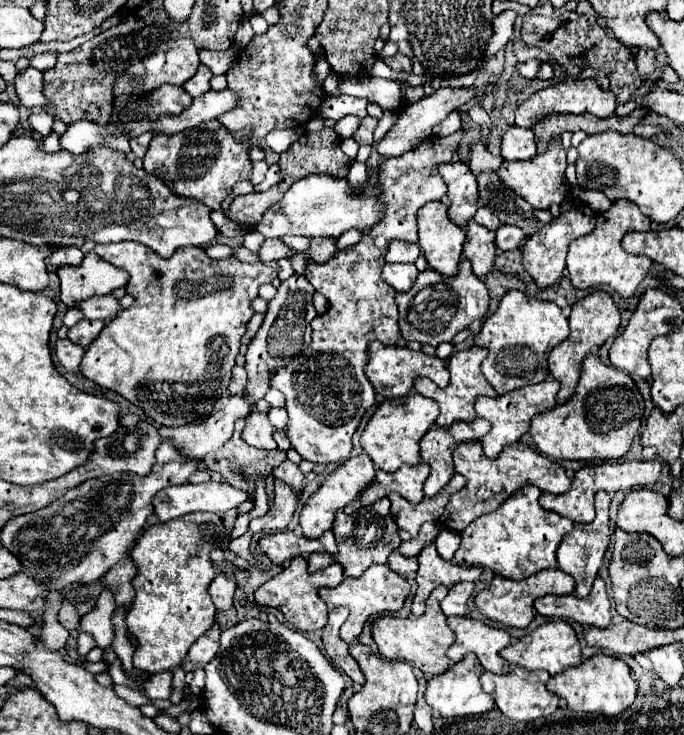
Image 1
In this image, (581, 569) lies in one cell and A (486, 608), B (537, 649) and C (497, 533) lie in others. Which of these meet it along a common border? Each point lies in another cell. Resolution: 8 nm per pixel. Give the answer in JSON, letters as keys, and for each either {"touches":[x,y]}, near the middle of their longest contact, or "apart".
{"A":{"touches":[569,576]},"B":"apart","C":{"touches":[560,544]}}

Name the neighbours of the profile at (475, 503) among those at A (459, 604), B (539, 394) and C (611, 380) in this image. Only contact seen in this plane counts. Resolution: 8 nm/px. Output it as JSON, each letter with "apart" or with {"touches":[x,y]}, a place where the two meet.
{"A":"apart","B":{"touches":[499,453]},"C":{"touches":[544,455]}}

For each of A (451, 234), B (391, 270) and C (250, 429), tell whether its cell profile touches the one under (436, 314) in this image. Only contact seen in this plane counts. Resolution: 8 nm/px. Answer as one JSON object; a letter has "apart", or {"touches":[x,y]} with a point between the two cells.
{"A":{"touches":[446,275]},"B":{"touches":[412,285]},"C":"apart"}

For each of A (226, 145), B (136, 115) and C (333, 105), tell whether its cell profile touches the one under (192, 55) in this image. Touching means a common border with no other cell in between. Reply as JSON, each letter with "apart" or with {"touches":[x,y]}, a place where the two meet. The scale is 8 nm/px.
{"A":"apart","B":{"touches":[149,91]},"C":"apart"}

